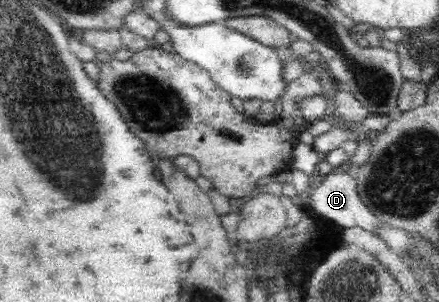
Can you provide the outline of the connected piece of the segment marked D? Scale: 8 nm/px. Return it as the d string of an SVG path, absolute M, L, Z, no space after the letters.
M333 169L333 172L323 178L321 185L308 191L306 203L310 205L312 212L316 212L316 214L325 221L330 221L334 226L339 226L339 228L343 229L357 227L371 233L371 235L379 236L379 239L384 242L377 230L381 226L385 226L385 224L380 222L360 199L355 172L337 172L336 169Z

